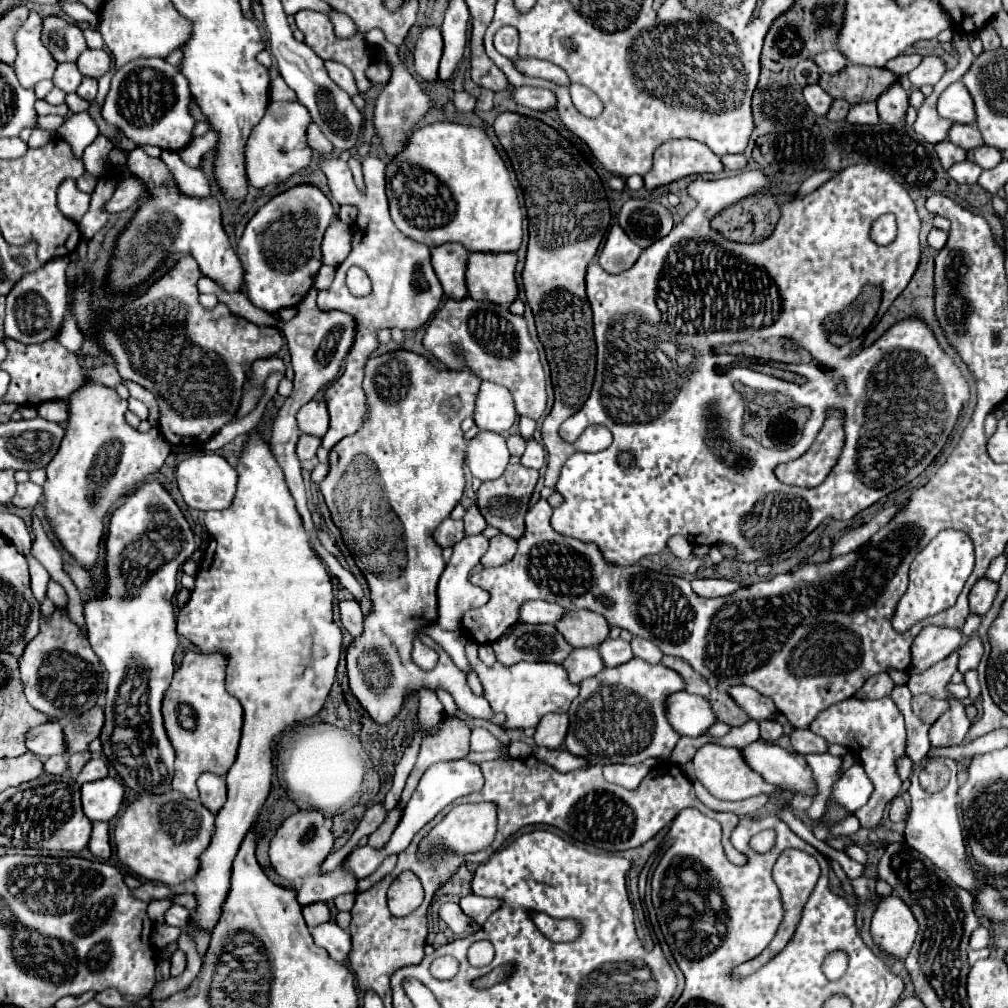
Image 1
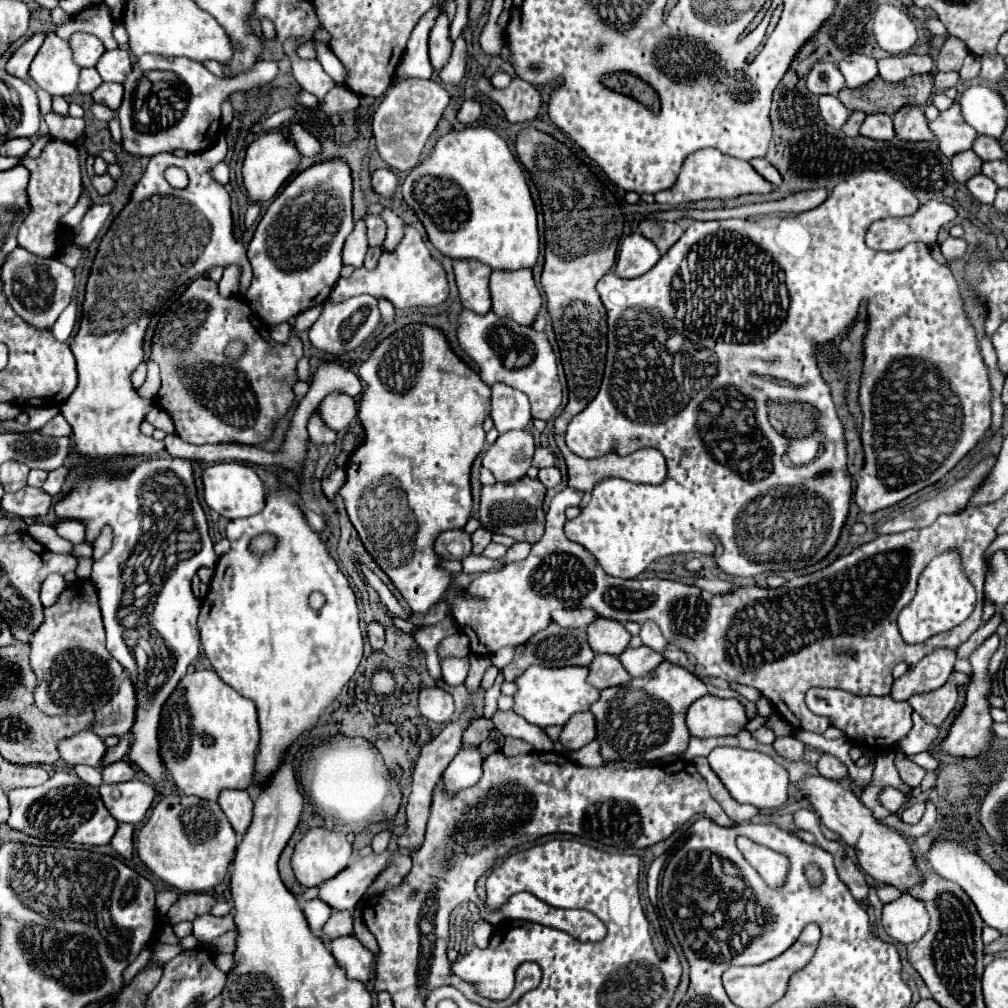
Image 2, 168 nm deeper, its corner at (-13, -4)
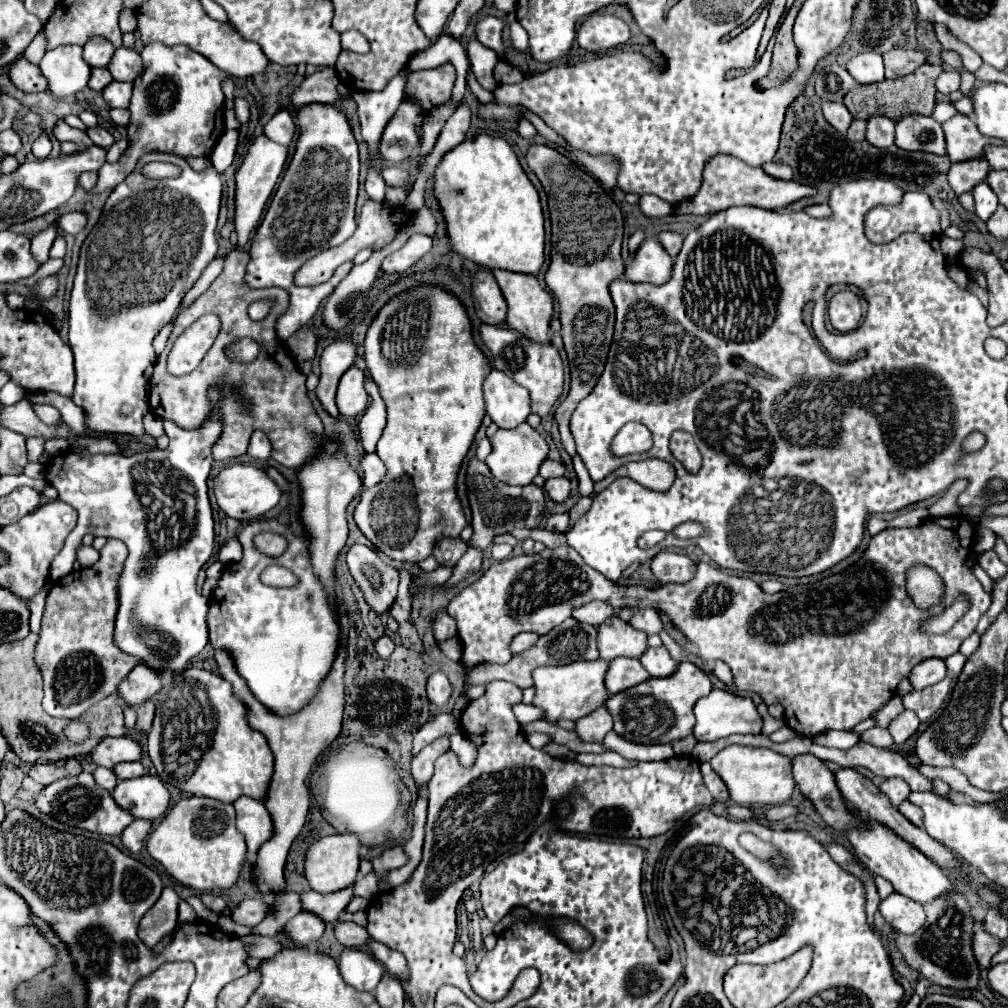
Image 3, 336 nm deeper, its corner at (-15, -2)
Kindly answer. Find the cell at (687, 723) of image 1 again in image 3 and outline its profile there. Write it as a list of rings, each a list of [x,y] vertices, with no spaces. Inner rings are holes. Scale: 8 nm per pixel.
[[[714,688],[708,696],[696,702],[694,714],[696,714],[696,726],[694,726],[696,740],[718,740],[730,734],[760,734],[762,730],[762,718],[756,712],[756,704],[752,702],[752,698],[736,696],[718,688]]]

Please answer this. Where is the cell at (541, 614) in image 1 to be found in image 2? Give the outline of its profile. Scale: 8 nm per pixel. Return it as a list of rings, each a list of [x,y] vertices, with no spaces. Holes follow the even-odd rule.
[[[570,608],[570,610],[554,610],[552,620],[562,628],[586,628],[596,620],[596,612],[588,608]]]

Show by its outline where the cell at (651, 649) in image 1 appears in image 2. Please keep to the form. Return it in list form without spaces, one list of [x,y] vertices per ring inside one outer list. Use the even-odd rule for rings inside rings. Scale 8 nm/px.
[[[644,622],[642,624],[642,630],[640,630],[640,638],[642,638],[642,644],[656,650],[658,654],[664,654],[668,642],[662,638],[662,632],[658,630],[658,626],[654,622]]]

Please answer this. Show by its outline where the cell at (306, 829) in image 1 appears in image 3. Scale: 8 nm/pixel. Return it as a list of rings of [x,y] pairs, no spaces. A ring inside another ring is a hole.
[[[334,834],[314,842],[306,854],[306,864],[304,864],[306,866],[304,876],[308,878],[312,890],[332,894],[352,886],[358,876],[358,864],[360,864],[358,848],[360,848],[360,842],[354,834]]]

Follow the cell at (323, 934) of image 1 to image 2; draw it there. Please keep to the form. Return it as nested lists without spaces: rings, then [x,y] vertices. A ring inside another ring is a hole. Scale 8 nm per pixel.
[[[350,934],[346,938],[334,938],[330,950],[334,958],[344,966],[348,978],[368,982],[374,968],[374,954],[356,936]]]

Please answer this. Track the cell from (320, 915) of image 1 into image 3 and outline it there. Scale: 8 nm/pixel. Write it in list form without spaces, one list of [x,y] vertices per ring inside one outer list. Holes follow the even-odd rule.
[[[340,922],[340,924],[336,924],[336,938],[346,948],[360,948],[360,946],[368,944],[370,936],[368,936],[366,928],[362,928],[354,922]]]

